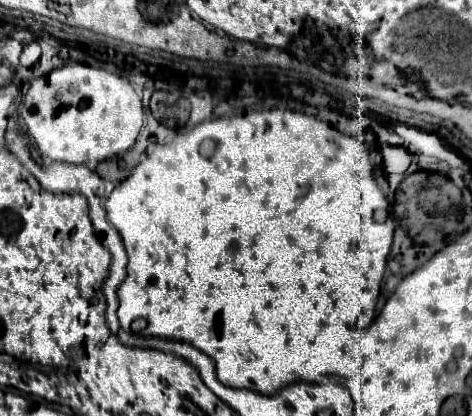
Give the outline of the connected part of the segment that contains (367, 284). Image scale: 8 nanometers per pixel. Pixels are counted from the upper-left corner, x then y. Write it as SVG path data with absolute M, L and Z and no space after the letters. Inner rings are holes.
M279 107L253 110L253 113L239 117L205 121L189 131L179 133L171 143L157 147L153 155L141 161L133 173L111 191L105 207L109 221L121 233L129 255L127 279L119 287L121 305L117 311L119 323L125 331L129 331L133 319L145 317L149 325L145 331L141 331L143 337L161 337L189 343L215 361L215 373L223 385L249 389L261 395L273 395L299 381L319 383L323 375L339 375L343 379L351 379L357 369L361 369L363 353L359 341L375 317L375 305L381 291L395 225L391 217L377 221L375 213L387 211L389 203L373 179L369 149L355 137L339 133L335 127L317 117ZM205 139L213 139L217 143L217 149L209 159L201 157L199 153L199 147Z

